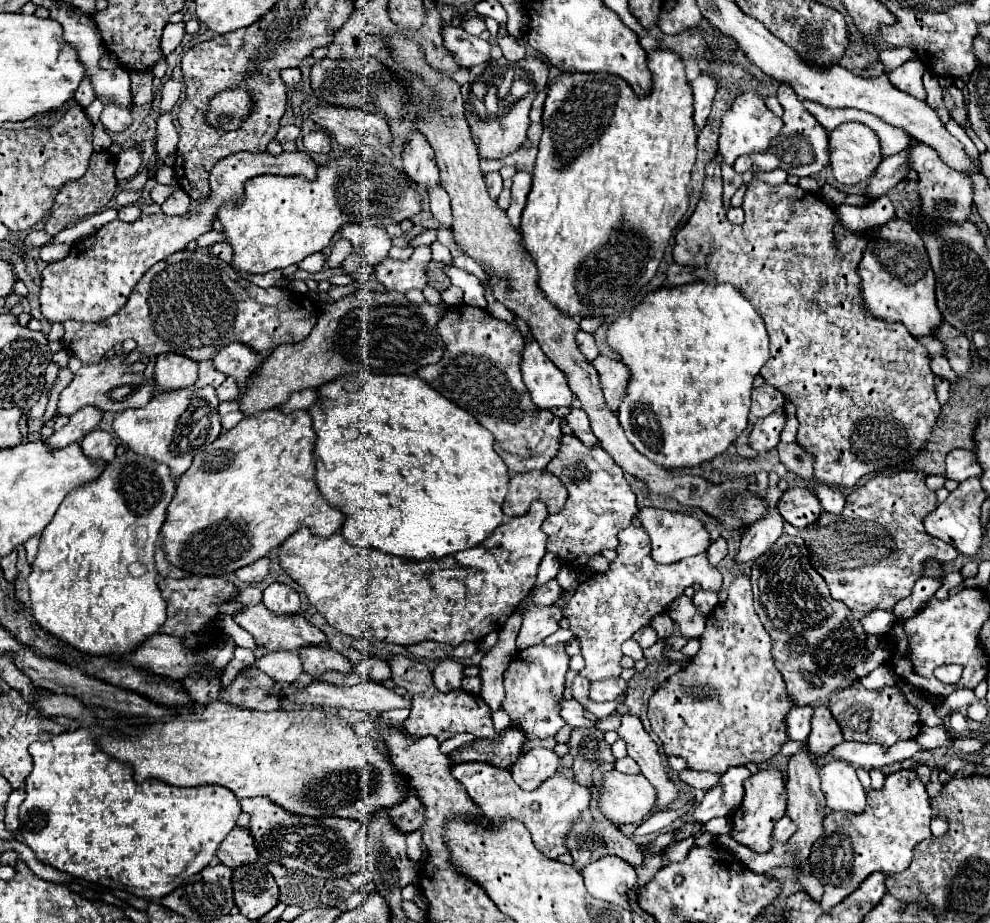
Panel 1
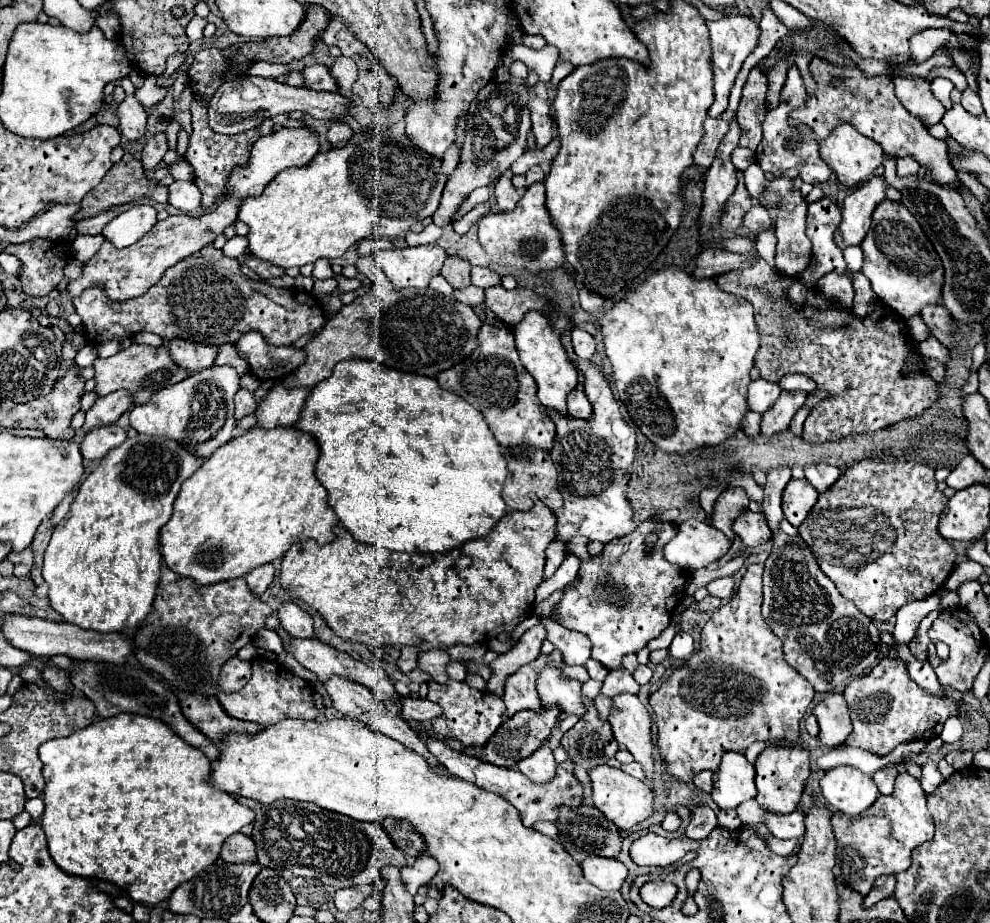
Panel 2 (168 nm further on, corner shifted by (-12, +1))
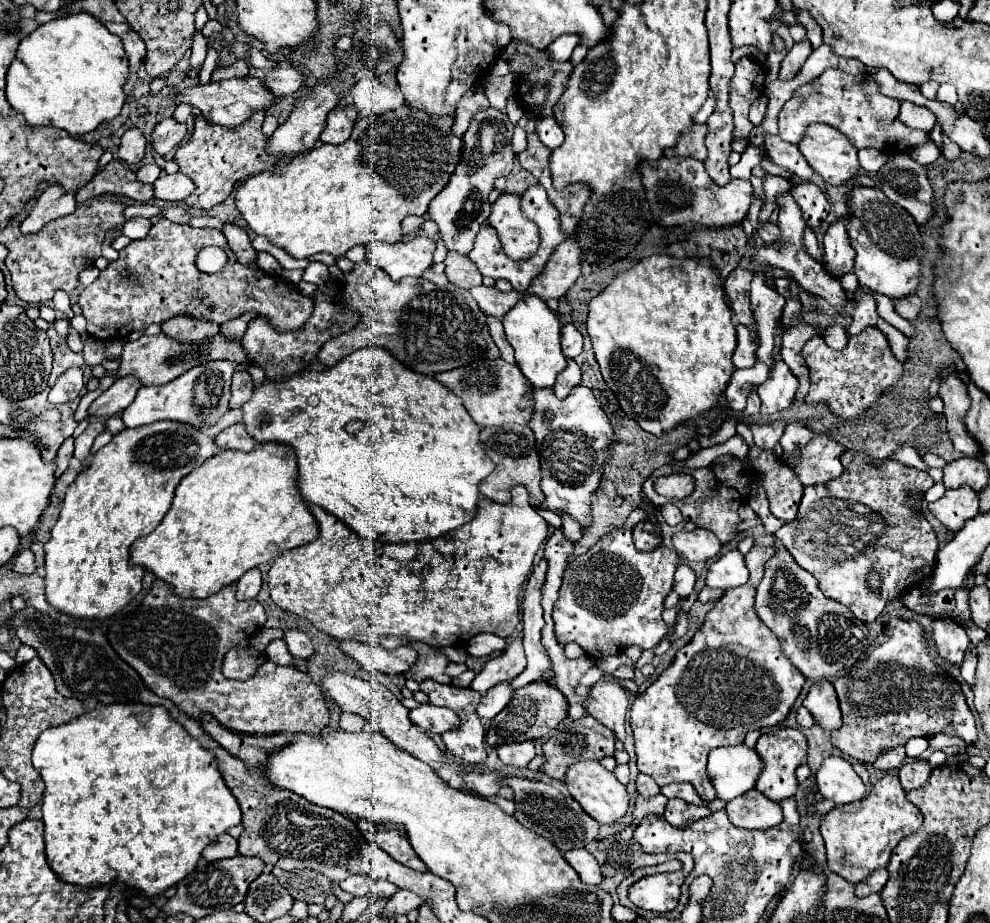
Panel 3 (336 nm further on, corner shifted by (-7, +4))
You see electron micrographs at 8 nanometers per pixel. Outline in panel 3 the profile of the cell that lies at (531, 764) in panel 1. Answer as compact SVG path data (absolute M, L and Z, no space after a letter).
M533 742L503 744L503 746L497 746L497 754L505 764L515 766L515 768L525 768L529 764L529 760L533 760L537 756Z

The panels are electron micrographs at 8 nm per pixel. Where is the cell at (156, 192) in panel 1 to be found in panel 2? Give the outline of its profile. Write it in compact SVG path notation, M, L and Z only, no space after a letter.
M124 155L122 157L122 161L118 161L118 163L114 163L112 167L110 167L110 171L104 175L104 179L94 187L94 189L90 189L90 193L86 193L84 195L84 199L82 199L82 209L76 213L76 221L82 221L82 219L86 219L86 217L94 217L94 215L98 215L98 213L102 213L102 211L108 211L110 207L118 207L118 205L124 205L124 203L130 203L130 201L138 201L138 199L142 199L142 197L148 197L148 199L154 199L156 203L166 203L168 201L168 187L164 187L164 185L160 185L160 183L152 183L148 177L146 177L146 173L144 173L144 169L142 169L142 163L138 161L138 159L134 159L132 155Z

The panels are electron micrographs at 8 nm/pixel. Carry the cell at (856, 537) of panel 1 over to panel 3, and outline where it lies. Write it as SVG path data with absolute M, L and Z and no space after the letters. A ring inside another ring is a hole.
M845 450L841 456L841 464L845 468L843 474L825 484L807 486L799 504L797 518L787 522L775 534L781 544L789 548L797 564L801 564L801 568L805 568L819 580L825 596L845 604L863 622L877 620L877 616L893 600L901 598L907 588L913 588L913 584L919 584L923 580L923 572L925 582L931 580L939 552L939 540L933 532L933 526L921 512L921 492L929 490L935 484L933 478L925 470L905 466L891 458L877 460L877 466L873 462L875 460L865 452ZM871 568L875 568L875 572L881 576L881 586L875 592L865 582Z

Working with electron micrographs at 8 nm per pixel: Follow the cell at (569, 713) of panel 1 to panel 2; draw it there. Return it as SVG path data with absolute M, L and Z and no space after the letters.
M544 667L538 673L538 695L544 707L554 703L566 715L584 715L580 687L582 683L578 683L576 679L562 677L562 673L556 667Z

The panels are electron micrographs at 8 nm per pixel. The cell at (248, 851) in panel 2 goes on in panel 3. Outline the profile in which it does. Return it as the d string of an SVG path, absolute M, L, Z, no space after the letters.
M221 834L215 842L211 842L205 850L203 850L203 858L207 858L209 862L221 860L221 858L233 858L239 854L237 848L237 840L229 834Z

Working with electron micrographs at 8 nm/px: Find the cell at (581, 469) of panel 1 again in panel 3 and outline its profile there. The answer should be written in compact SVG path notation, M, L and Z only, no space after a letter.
M583 384L575 386L573 392L565 398L565 400L557 400L557 396L553 394L553 390L533 390L533 398L535 398L535 414L533 420L529 422L529 428L535 432L537 438L537 454L541 460L541 472L543 472L543 480L541 480L541 490L545 492L545 500L539 506L541 510L551 510L555 514L567 514L571 518L575 518L581 524L581 530L591 528L593 524L593 514L591 514L591 498L595 494L595 490L599 488L601 476L605 472L607 460L611 458L613 446L619 442L613 422L607 416L607 412L603 410L601 402L597 400L595 392L591 392L589 388L585 388Z

